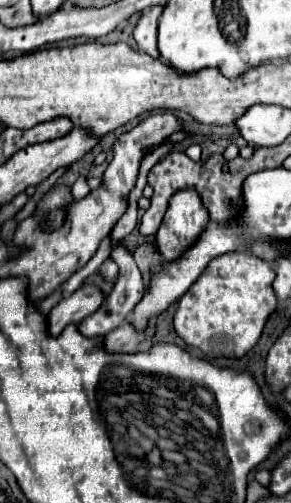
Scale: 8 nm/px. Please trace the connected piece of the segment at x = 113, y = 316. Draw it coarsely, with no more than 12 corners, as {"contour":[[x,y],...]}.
{"contour":[[123,243],[111,249],[119,265],[113,291],[89,319],[87,337],[107,335],[145,295],[143,277]]}

